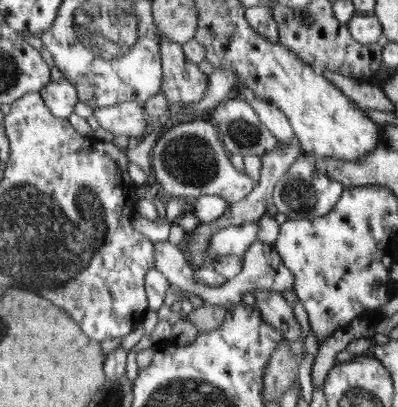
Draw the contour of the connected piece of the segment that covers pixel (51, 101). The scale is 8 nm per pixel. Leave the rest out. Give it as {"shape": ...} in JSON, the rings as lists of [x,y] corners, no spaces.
{"shape":[[[66,78],[60,82],[50,82],[40,93],[50,111],[62,119],[74,113],[74,107],[79,101],[76,86]]]}

